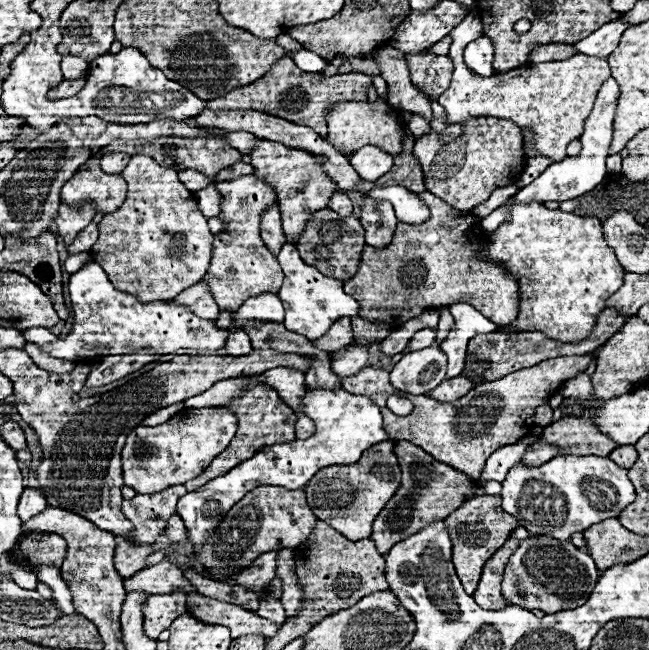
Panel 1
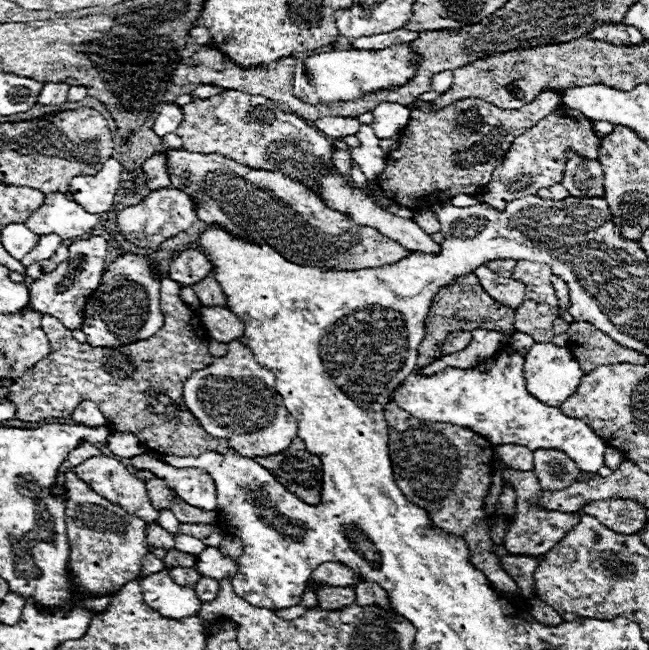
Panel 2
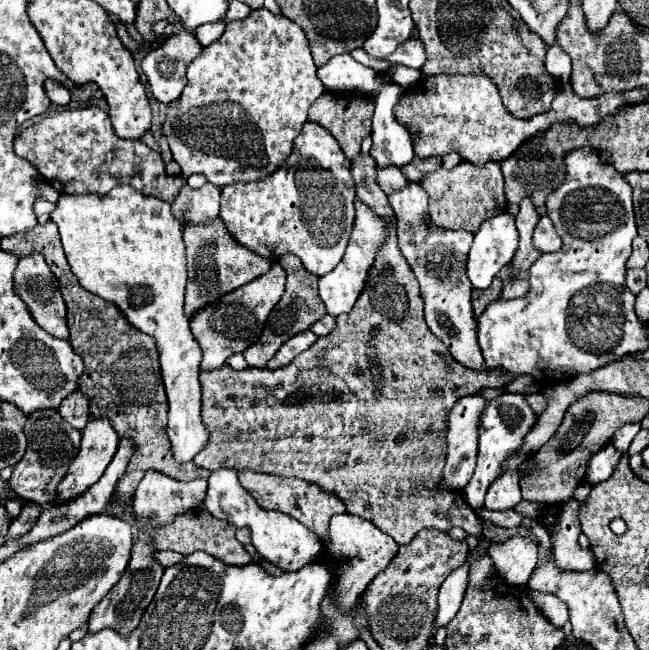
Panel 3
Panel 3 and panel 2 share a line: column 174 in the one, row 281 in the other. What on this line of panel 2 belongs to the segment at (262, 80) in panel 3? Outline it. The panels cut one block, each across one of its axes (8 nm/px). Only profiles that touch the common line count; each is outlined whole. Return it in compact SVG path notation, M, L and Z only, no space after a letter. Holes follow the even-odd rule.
M132 252L116 256L102 274L96 294L88 298L88 306L84 308L82 330L88 336L88 344L116 348L154 336L164 326L164 314L160 308L160 280L162 278L158 276L150 256Z

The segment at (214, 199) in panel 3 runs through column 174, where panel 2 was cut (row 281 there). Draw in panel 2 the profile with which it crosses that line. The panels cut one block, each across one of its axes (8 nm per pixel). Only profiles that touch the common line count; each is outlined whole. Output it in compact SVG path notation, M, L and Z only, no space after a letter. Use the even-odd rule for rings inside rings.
M212 272L204 280L194 284L192 290L198 294L202 306L226 306L228 304L228 298L222 294L222 288L216 282L216 276Z

